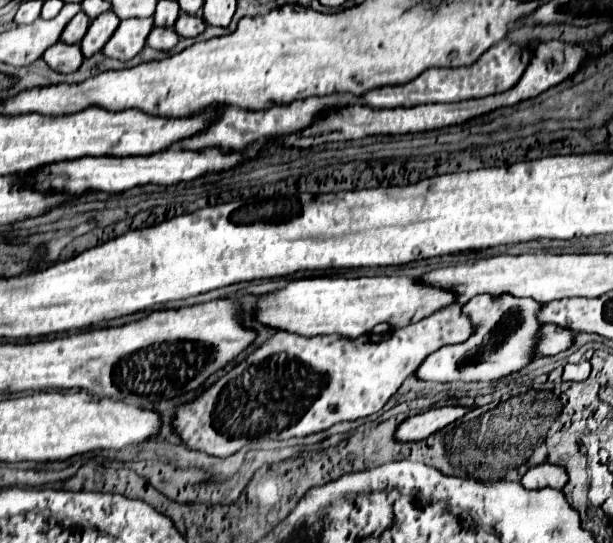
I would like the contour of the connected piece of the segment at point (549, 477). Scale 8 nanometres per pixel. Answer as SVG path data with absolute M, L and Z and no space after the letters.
M540 464L530 468L524 478L520 480L520 484L526 490L536 490L536 488L554 488L554 490L562 490L564 484L568 482L568 474L566 470L562 470L560 466L552 466L552 464Z

